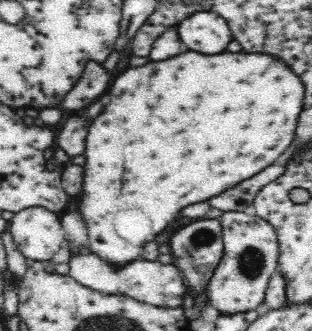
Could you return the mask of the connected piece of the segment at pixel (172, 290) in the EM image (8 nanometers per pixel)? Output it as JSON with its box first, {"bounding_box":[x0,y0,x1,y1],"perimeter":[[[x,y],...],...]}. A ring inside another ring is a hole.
{"bounding_box":[69,253,188,308],"perimeter":[[[95,253],[93,255],[72,255],[69,260],[70,277],[78,283],[104,293],[122,293],[140,302],[158,308],[183,308],[188,288],[183,274],[175,264],[164,265],[159,261],[136,260],[124,268],[112,268]]]}

